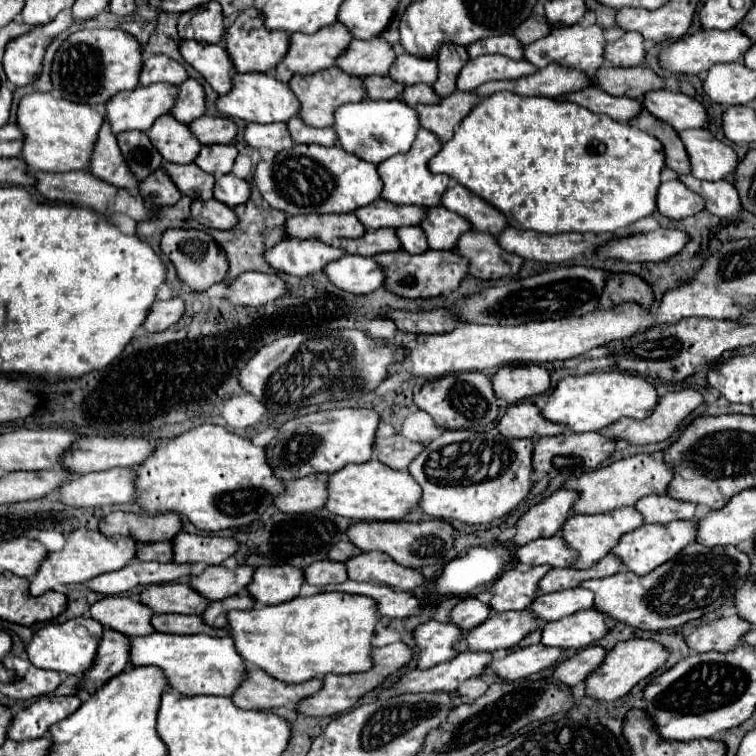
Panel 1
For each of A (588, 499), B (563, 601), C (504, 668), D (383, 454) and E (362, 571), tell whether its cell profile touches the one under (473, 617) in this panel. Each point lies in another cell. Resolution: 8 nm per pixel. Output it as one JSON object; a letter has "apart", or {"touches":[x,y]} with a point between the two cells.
{"A":"apart","B":"apart","C":"apart","D":"apart","E":"apart"}

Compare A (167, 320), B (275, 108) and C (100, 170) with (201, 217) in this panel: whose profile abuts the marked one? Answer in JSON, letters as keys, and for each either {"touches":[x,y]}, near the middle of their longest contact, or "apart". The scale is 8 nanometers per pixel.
{"A":"apart","B":"apart","C":"apart"}

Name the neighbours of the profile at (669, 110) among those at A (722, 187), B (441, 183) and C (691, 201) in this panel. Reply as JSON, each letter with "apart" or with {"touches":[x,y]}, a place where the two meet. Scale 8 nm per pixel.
{"A":"apart","B":"apart","C":"apart"}

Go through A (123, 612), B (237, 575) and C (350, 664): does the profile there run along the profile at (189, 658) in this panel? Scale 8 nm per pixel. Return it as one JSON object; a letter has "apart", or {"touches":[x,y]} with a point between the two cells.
{"A":{"touches":[143,635]},"B":"apart","C":{"touches":[237,651]}}

